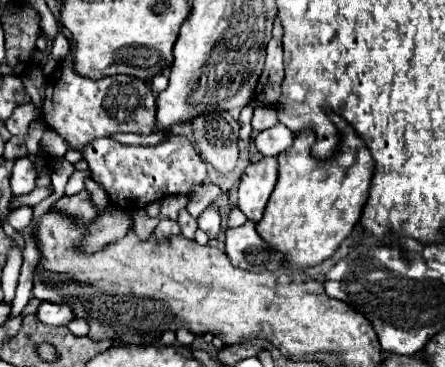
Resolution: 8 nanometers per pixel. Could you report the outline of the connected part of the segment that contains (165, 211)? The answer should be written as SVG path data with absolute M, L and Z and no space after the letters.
M174 195L164 198L164 200L160 202L160 214L158 214L158 220L162 220L162 218L176 220L176 218L178 218L178 210L186 208L186 204L188 204L186 195Z

